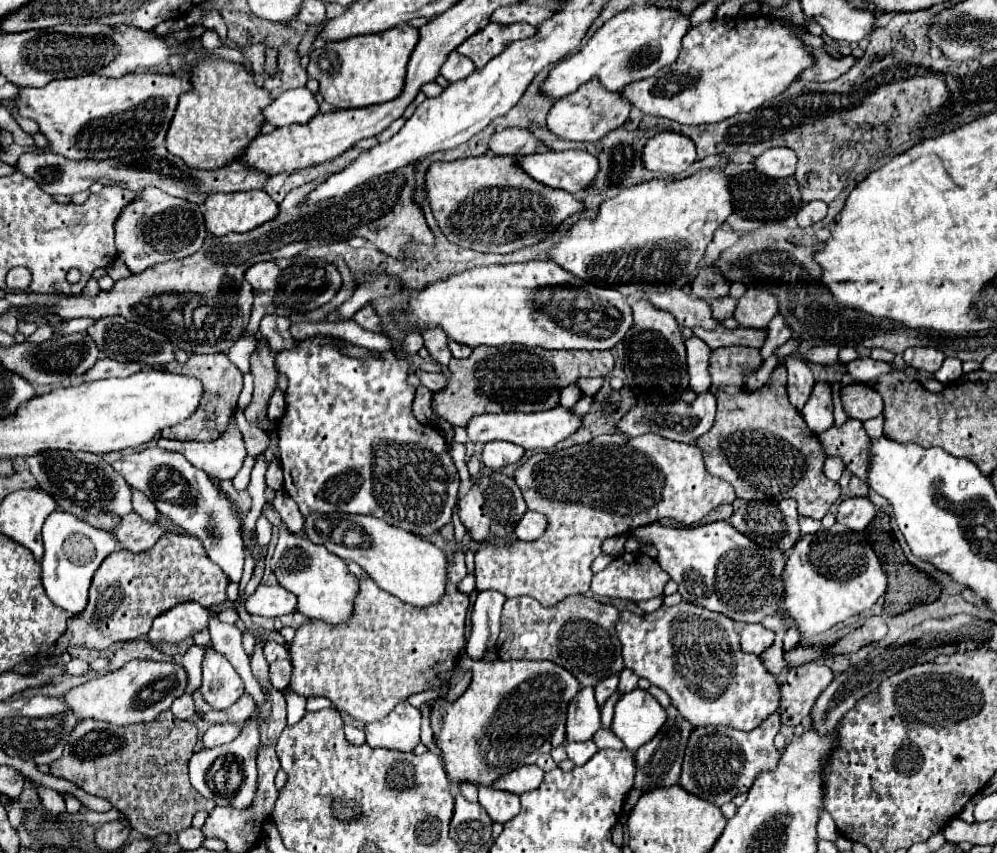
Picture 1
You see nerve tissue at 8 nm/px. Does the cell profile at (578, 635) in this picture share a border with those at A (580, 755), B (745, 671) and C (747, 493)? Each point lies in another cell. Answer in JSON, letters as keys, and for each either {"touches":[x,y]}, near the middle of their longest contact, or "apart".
{"A":"apart","B":{"touches":[618,640]},"C":"apart"}

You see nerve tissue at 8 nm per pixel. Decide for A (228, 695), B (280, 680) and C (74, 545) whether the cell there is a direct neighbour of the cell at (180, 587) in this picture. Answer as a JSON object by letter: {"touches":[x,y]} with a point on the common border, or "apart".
{"A":"apart","B":"apart","C":{"touches":[92,581]}}

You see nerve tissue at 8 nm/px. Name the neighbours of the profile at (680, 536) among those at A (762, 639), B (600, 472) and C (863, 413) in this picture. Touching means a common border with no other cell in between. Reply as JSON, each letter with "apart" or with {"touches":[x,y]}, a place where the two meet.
{"A":{"touches":[750,622]},"B":{"touches":[663,568]},"C":"apart"}

